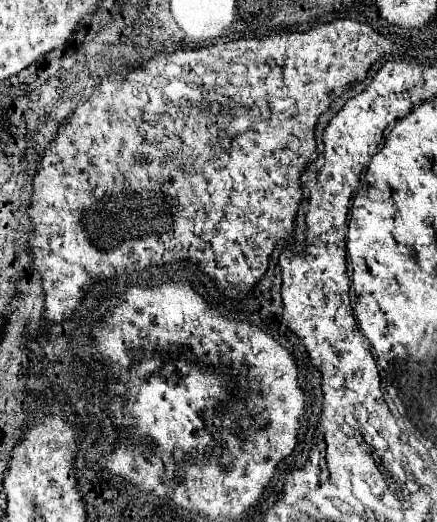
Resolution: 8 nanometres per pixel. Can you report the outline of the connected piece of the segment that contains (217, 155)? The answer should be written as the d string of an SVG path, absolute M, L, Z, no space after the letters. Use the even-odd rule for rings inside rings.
M342 18L330 24L320 24L316 30L296 32L296 34L280 34L280 36L266 36L266 38L244 38L226 44L210 44L198 50L178 50L172 54L154 54L142 68L126 68L120 66L102 80L94 94L86 102L82 102L74 114L62 124L58 136L46 148L38 172L34 176L34 196L28 216L32 218L34 234L30 238L30 250L34 256L34 270L42 276L42 286L46 292L46 324L62 322L64 318L76 318L76 304L86 294L88 284L98 278L112 278L122 272L136 272L146 266L166 264L172 260L192 260L196 262L210 278L218 282L218 286L230 294L244 298L246 292L264 276L268 266L268 256L276 248L280 240L292 238L294 232L294 216L300 204L300 174L310 160L317 158L316 144L314 144L314 124L328 106L330 106L330 92L342 94L348 90L350 84L362 82L372 65L388 50L392 50L392 42L378 34L364 22ZM192 142L192 150L180 150L182 144Z

